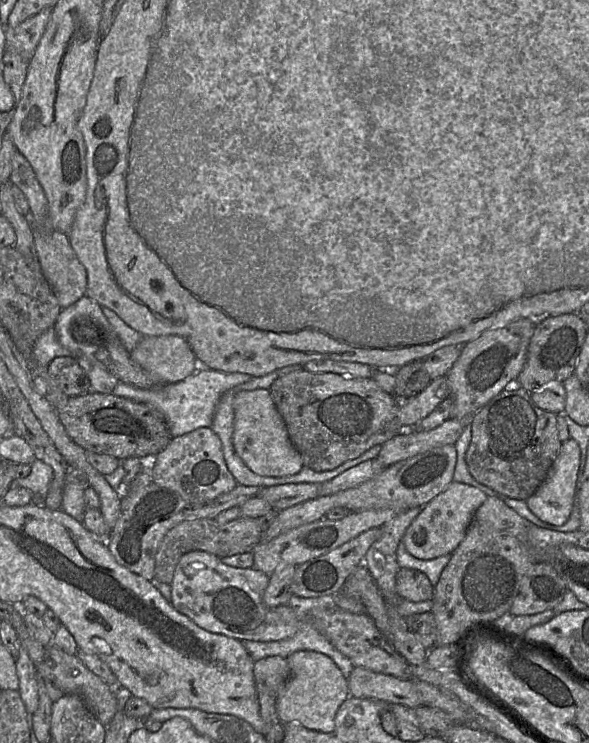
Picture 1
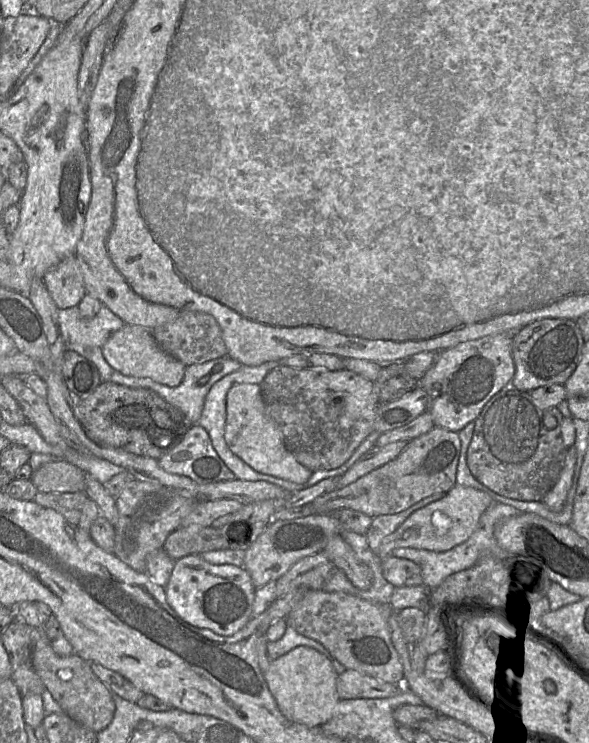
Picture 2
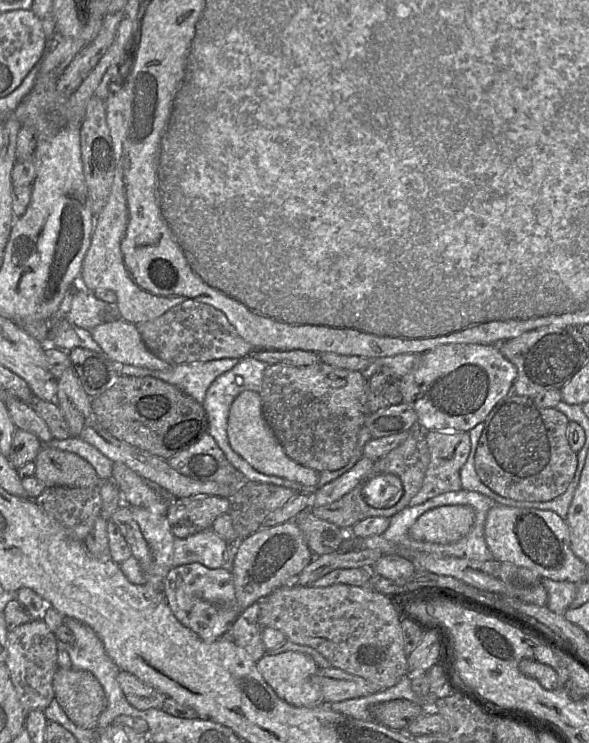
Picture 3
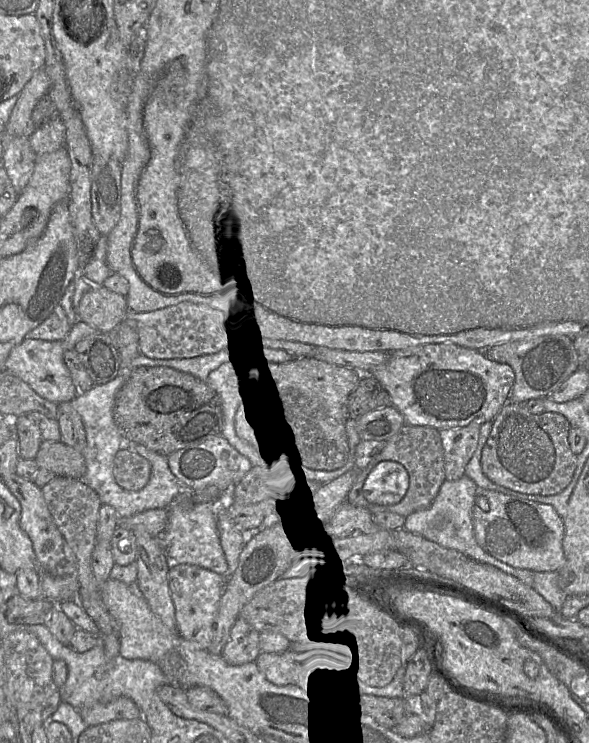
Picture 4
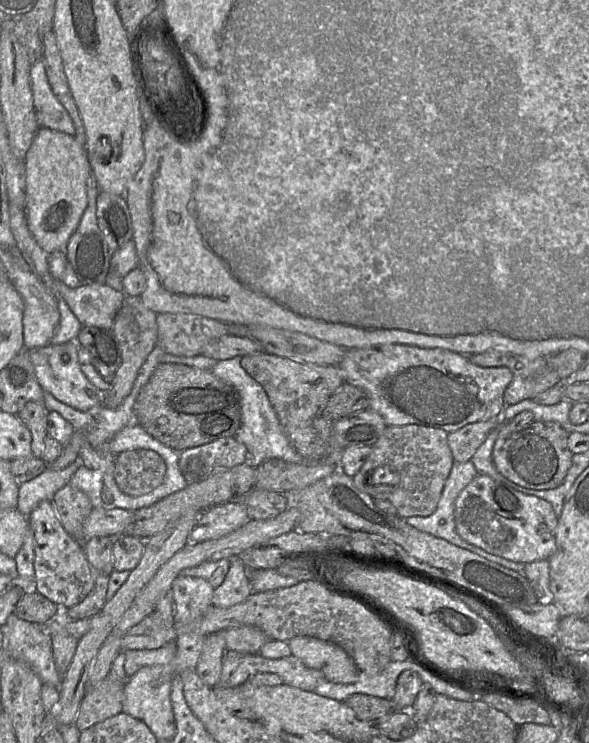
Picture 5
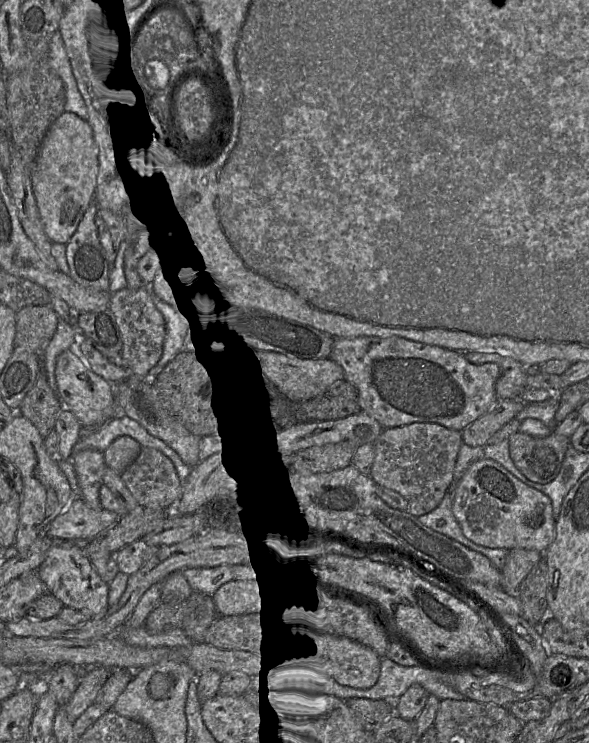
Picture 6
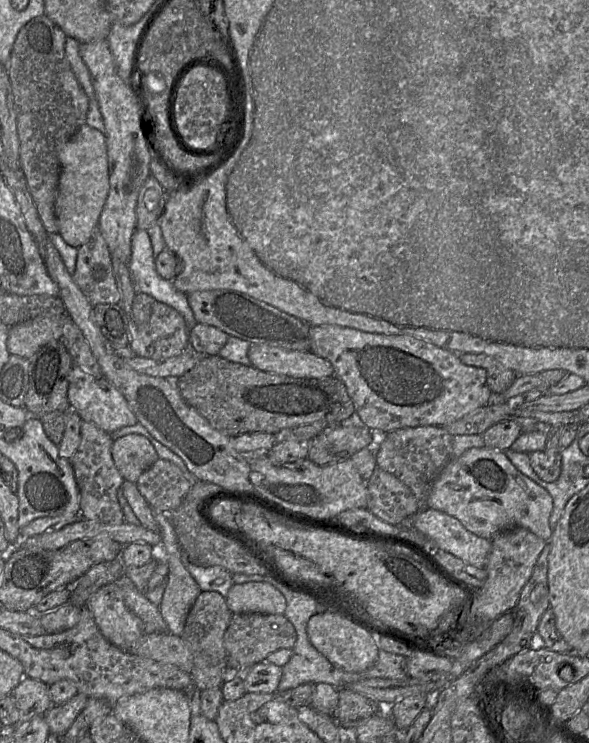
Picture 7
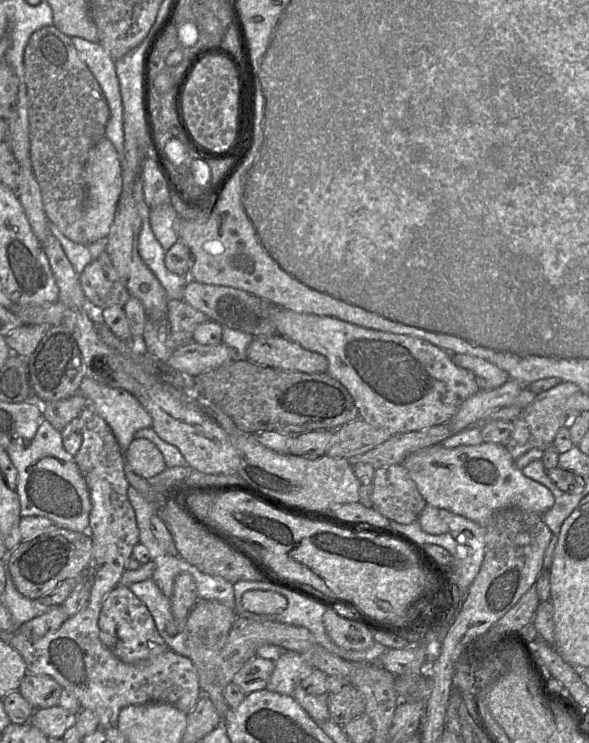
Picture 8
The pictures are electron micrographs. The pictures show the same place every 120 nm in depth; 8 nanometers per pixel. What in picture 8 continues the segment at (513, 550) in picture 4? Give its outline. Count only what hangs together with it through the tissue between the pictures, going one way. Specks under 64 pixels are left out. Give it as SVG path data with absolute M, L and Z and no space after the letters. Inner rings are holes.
M483 442L456 448L445 448L439 444L408 455L401 464L427 505L448 510L485 528L499 510L519 508L543 515L554 504L552 492L524 476L502 444Z

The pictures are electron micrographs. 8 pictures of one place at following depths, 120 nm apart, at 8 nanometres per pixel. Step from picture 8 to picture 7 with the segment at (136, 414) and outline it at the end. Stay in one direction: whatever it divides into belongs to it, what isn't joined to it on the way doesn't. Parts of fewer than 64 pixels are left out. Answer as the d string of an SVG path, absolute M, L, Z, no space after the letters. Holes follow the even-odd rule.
M76 365L73 366L70 373L68 400L71 409L83 421L91 422L108 433L126 426L133 426L138 422L127 400L114 385L105 377L95 377Z

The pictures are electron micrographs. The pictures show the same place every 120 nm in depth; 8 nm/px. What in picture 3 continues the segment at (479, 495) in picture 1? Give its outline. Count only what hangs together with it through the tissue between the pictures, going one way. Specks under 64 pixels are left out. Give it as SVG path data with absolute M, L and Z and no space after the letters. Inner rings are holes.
M444 505L423 513L409 528L409 537L416 541L450 544L469 533L475 520L474 510L467 505Z

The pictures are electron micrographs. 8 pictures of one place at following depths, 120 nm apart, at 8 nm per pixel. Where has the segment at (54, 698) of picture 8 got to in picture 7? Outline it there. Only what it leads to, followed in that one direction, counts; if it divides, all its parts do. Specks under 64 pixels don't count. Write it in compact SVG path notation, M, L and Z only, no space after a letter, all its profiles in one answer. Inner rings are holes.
M24 676L10 695L19 711L17 725L23 724L44 713L53 705L49 686L39 680Z

